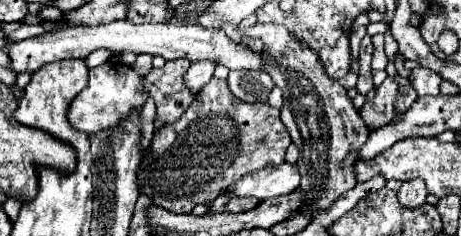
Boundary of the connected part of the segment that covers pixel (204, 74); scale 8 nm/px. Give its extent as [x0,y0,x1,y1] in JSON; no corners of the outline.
[185,61,215,97]

